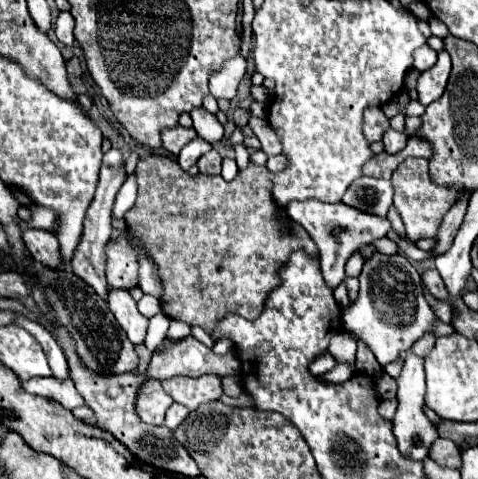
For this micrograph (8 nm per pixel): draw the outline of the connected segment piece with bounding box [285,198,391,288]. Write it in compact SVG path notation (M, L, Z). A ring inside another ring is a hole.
M313 198L291 200L285 206L285 210L287 210L287 216L295 224L303 226L305 232L311 236L311 240L317 244L319 256L321 256L321 270L323 270L323 276L331 288L337 288L343 282L345 262L353 252L357 252L365 244L371 244L373 240L387 236L387 232L391 230L391 224L387 218L377 218L373 214L359 212L359 210L355 210L343 202L327 204L327 202L319 202Z

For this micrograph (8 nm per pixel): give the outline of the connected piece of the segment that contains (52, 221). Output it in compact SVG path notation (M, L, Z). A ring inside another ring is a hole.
M31 204L31 206L29 206L29 210L33 212L33 216L31 216L31 220L29 220L29 222L21 223L19 218L16 220L22 230L27 228L51 230L51 228L57 224L55 212L51 212L51 210L43 208L43 206L37 206L37 204Z

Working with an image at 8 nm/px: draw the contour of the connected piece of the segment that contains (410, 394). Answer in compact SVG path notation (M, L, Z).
M413 350L407 352L401 376L395 380L397 382L397 400L399 400L399 408L395 412L393 418L393 434L397 438L397 446L401 450L401 454L413 458L413 460L423 460L429 456L429 448L431 444L439 438L437 434L437 426L427 418L425 414L425 370L423 370L423 358L417 356Z

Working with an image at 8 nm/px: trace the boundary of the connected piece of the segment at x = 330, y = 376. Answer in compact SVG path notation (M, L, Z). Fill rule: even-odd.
M339 363L331 371L320 375L319 378L321 378L321 380L325 382L329 382L332 384L340 384L349 380L355 370L355 365Z

